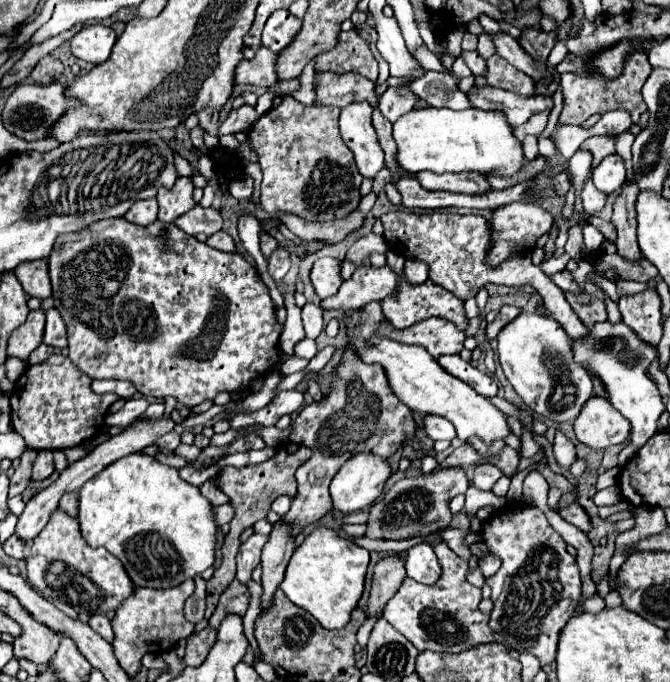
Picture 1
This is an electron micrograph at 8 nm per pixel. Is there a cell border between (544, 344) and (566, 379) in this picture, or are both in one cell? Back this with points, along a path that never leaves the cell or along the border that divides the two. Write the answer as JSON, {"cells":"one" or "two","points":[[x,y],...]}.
{"cells":"one","points":[[548,363]]}

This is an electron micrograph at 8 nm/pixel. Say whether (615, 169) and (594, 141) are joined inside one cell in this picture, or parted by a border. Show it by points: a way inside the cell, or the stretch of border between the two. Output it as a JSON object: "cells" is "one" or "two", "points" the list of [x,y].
{"cells":"two","points":[[592,169],[595,169],[595,166],[599,165],[599,162],[603,160],[603,158],[611,156],[611,154],[616,154]]}

